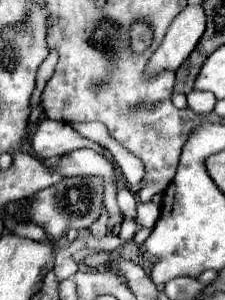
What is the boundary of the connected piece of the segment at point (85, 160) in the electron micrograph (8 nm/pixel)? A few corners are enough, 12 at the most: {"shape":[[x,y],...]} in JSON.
{"shape":[[92,149],[42,161],[60,175],[104,177],[108,235],[118,235],[122,213],[108,157]]}

